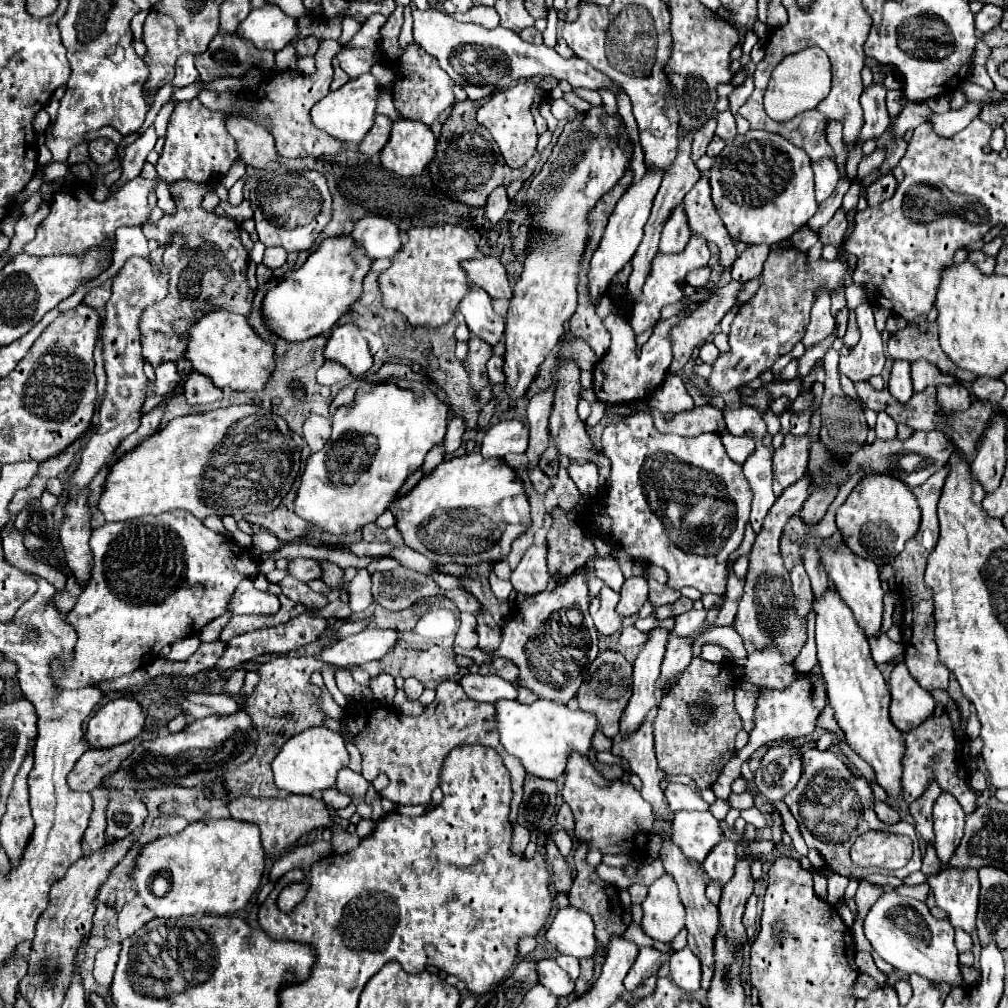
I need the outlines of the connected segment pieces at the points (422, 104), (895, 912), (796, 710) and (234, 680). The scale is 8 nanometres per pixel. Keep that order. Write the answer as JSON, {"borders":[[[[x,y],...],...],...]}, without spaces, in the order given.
{"borders":[[[[397,7],[387,23],[381,27],[381,59],[385,61],[385,65],[389,65],[395,73],[395,91],[397,91],[397,99],[393,101],[397,111],[405,117],[405,119],[417,119],[423,121],[425,125],[433,125],[435,117],[447,109],[453,103],[453,87],[455,81],[451,81],[451,77],[437,65],[437,61],[427,55],[419,45],[409,45],[405,49],[399,47],[397,39],[399,39],[399,31],[403,25],[403,7]]],[[[887,889],[863,919],[865,937],[881,959],[905,975],[917,973],[931,981],[947,981],[953,987],[963,985],[959,971],[959,951],[953,941],[953,925],[947,919],[935,919],[923,901],[903,897]]],[[[805,673],[805,675],[797,677],[787,689],[781,689],[781,691],[759,689],[757,707],[755,707],[755,719],[753,719],[755,727],[749,733],[749,743],[745,745],[745,749],[735,753],[733,759],[719,773],[717,781],[711,785],[715,797],[727,799],[731,795],[731,784],[741,775],[742,764],[751,757],[757,747],[765,745],[767,741],[781,741],[781,739],[791,741],[791,739],[797,739],[797,737],[813,733],[813,729],[817,725],[817,717],[821,715],[821,711],[827,705],[827,693],[825,693],[823,681],[817,679],[817,677],[809,677],[809,675],[813,675],[813,673]]],[[[237,669],[231,673],[231,677],[227,679],[226,692],[229,694],[239,693],[239,689],[243,687],[243,679],[245,679],[245,671],[243,669]]]]}

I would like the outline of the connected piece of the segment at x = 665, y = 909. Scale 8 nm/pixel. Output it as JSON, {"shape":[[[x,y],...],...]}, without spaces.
{"shape":[[[669,875],[659,877],[641,905],[643,931],[657,941],[671,943],[673,937],[685,927],[685,907],[679,899],[675,881]]]}

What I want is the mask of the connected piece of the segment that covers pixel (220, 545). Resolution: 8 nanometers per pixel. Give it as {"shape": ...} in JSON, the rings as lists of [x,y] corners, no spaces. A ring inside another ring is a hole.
{"shape":[[[167,511],[155,519],[143,517],[137,523],[105,523],[91,533],[89,545],[93,551],[93,577],[79,595],[75,607],[67,613],[67,623],[77,633],[73,661],[51,661],[57,693],[63,689],[81,689],[99,681],[133,673],[135,669],[145,667],[155,657],[159,657],[165,645],[189,635],[199,635],[199,631],[209,621],[227,611],[227,603],[239,581],[259,573],[259,561],[249,553],[249,549],[239,547],[227,535],[207,529],[187,511]],[[197,585],[203,587],[201,597],[195,595]]]}

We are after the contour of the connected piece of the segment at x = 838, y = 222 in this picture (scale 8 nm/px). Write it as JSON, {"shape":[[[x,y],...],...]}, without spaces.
{"shape":[[[843,207],[835,213],[835,217],[823,225],[823,229],[819,229],[819,239],[823,239],[823,245],[835,245],[839,247],[841,245],[841,239],[843,239],[843,233],[845,233],[845,227],[847,227],[847,221],[845,221],[845,211]]]}

